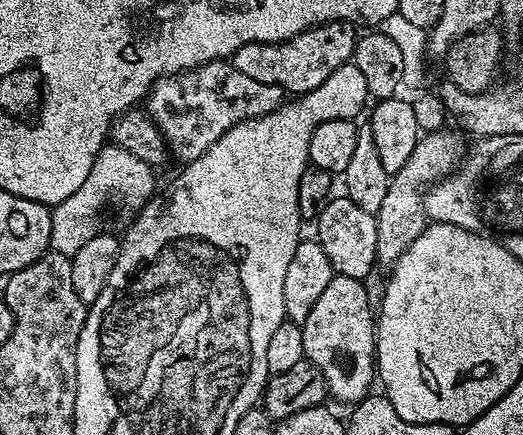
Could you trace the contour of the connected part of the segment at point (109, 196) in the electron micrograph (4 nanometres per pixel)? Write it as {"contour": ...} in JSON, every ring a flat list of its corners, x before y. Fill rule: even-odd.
{"contour":[[111,142,105,143,104,148,98,150,98,158,94,158,94,166,90,166,90,174,86,174,86,182,82,182,70,198,52,208,51,251,70,257,78,254,84,243,102,231,102,224,92,219,99,214,100,204,107,200,121,200,132,209,143,205,145,200,151,200,157,191,156,176,152,172,155,172,153,165,142,162,142,158,130,154,130,150,122,150,122,146]]}

